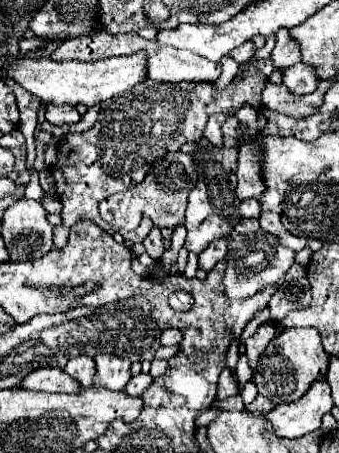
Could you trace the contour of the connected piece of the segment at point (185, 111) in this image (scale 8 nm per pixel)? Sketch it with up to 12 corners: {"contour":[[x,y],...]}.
{"contour":[[257,67],[227,89],[141,83],[69,133],[51,175],[63,231],[199,141],[209,115],[263,109]]}

